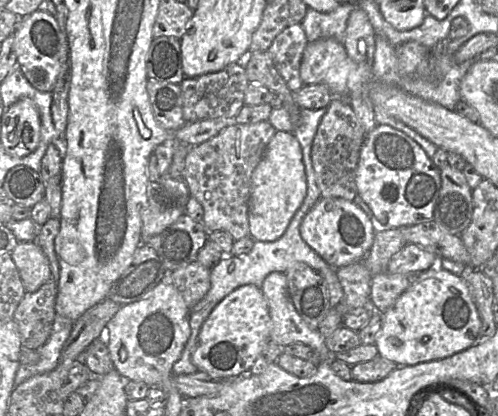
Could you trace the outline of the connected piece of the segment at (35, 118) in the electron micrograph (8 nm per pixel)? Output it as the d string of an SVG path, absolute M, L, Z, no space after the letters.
M23 98L3 113L1 120L1 141L6 152L22 158L39 145L41 138L41 119L39 110L30 98Z

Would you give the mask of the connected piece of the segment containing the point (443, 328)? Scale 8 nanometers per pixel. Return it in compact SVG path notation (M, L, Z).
M443 268L421 272L417 280L382 314L382 324L375 341L379 356L398 366L411 366L422 362L443 359L476 344L481 318L465 280Z

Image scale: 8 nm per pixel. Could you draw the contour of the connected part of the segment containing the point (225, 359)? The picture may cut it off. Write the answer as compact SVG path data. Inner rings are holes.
M246 284L225 296L204 321L192 353L198 370L212 376L237 376L249 372L270 340L271 318L261 289Z

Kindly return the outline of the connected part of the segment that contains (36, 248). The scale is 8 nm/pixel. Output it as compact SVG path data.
M18 242L11 256L26 292L35 292L50 280L49 260L37 242Z

